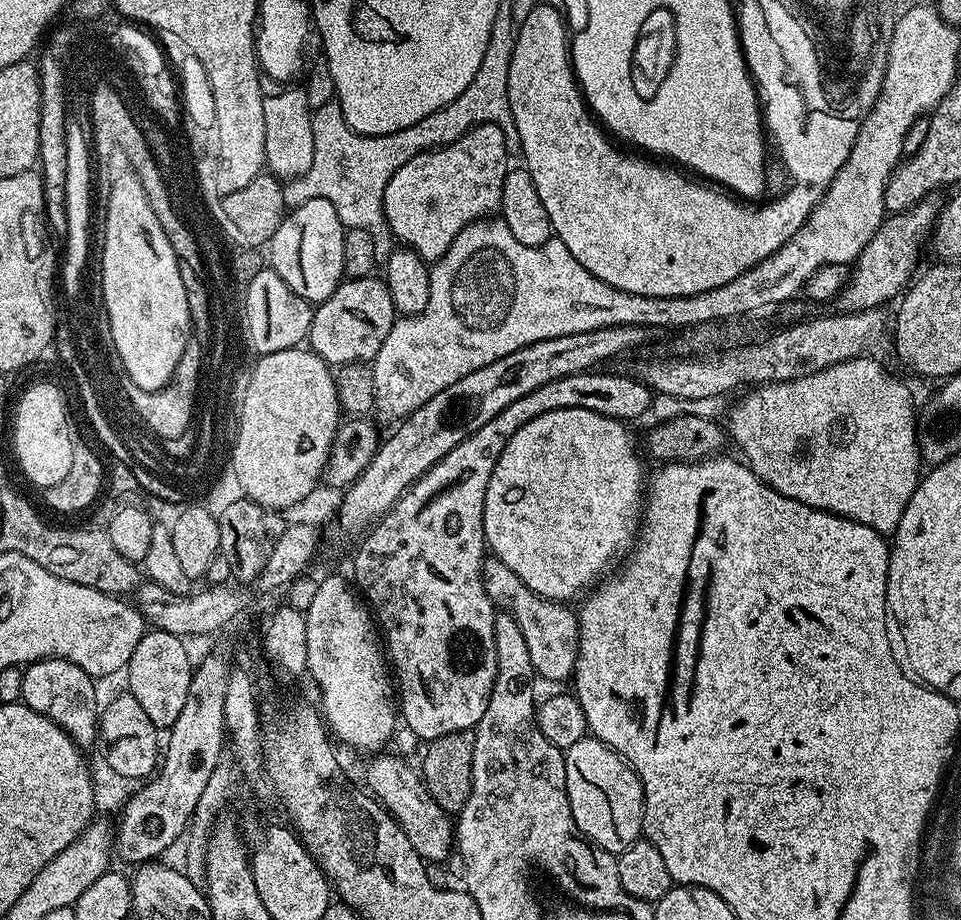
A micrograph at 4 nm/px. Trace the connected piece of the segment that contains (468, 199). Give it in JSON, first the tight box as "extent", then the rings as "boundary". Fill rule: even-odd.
{"extent":[384,124,510,262],"boundary":[[[478,124],[454,142],[410,158],[390,178],[384,191],[388,229],[403,247],[411,248],[426,262],[438,261],[466,225],[499,213],[502,186],[509,171],[510,157],[502,130],[496,124]]]}

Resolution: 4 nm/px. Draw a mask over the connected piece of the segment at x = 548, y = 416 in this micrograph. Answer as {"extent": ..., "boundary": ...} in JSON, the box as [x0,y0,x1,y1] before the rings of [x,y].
{"extent":[484,408,646,602],"boundary":[[[559,408],[526,422],[526,426],[522,426],[518,434],[510,438],[506,450],[502,450],[498,458],[498,466],[494,466],[494,474],[490,474],[490,486],[486,486],[484,499],[484,539],[487,547],[491,555],[506,562],[506,566],[510,566],[510,570],[514,570],[514,574],[518,574],[518,578],[522,578],[522,582],[530,586],[530,590],[534,590],[540,596],[545,596],[547,600],[572,602],[576,595],[579,597],[587,593],[605,575],[603,572],[615,560],[623,561],[629,555],[630,549],[638,539],[642,523],[642,509],[646,504],[646,472],[644,476],[644,464],[640,461],[639,454],[636,453],[635,438],[628,436],[628,428],[629,425],[625,421],[615,420],[597,412],[581,408]]]}

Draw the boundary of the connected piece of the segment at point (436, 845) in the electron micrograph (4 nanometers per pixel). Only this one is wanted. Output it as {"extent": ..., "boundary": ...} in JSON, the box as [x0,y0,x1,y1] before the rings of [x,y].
{"extent":[363,754,454,862],"boundary":[[[376,754],[371,757],[368,769],[364,772],[363,783],[367,791],[375,796],[392,817],[400,823],[400,829],[410,838],[410,846],[414,846],[416,855],[426,862],[447,861],[448,851],[454,848],[454,824],[449,813],[434,802],[430,790],[425,786],[421,773],[416,772],[404,760],[396,756]]]}

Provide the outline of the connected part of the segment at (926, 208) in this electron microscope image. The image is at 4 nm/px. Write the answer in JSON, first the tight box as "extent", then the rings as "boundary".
{"extent":[834,199,941,312],"boundary":[[[935,199],[920,200],[912,208],[904,212],[893,212],[880,223],[880,229],[870,238],[870,242],[862,250],[860,257],[851,265],[847,280],[834,301],[835,311],[865,312],[871,308],[884,306],[887,300],[895,301],[907,289],[910,281],[917,275],[916,263],[920,260],[920,247],[929,243],[932,229],[936,227],[936,217],[940,215],[941,205],[935,204]]]}

